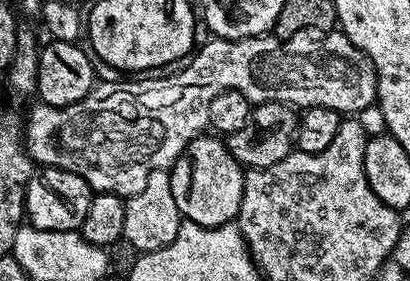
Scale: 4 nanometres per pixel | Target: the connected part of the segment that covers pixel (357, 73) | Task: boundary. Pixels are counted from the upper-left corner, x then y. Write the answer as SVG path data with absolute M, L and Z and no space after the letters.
M327 31L322 35L306 32L286 39L274 35L246 37L240 41L211 39L208 45L201 45L194 50L189 67L172 78L141 82L134 88L127 79L100 81L87 98L64 109L35 103L27 121L25 117L25 144L32 162L39 167L52 165L73 171L73 175L84 177L95 193L115 193L126 199L137 195L137 191L145 187L145 179L149 179L153 171L170 170L176 159L187 150L187 144L208 128L209 103L221 95L221 91L241 91L252 106L279 101L282 105L300 110L311 109L314 105L329 107L340 115L357 115L365 107L376 104L379 95L373 63L341 31Z

